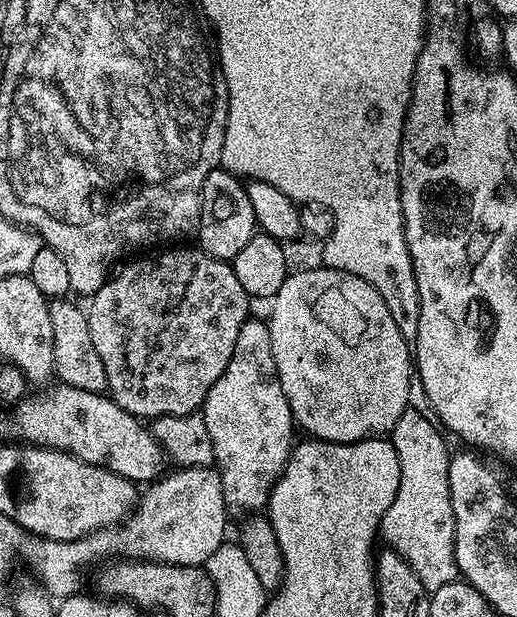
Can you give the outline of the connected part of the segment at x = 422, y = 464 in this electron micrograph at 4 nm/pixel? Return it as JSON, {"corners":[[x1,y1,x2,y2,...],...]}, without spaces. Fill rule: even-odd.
{"corners":[[414,408,406,409,391,431,391,441,399,456,401,475,399,492,395,492,395,500,391,500,391,508,387,508,383,516,379,534,382,539,386,538,389,541,386,542,388,549,403,556,411,572,415,572,415,576,419,576,425,589,432,592,443,588,443,584,458,581,459,571,455,560,455,512,451,508,451,488,449,487,451,450,445,447,446,435,439,429,438,423,428,413,425,414,420,414]]}

